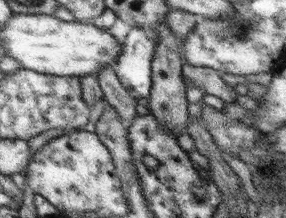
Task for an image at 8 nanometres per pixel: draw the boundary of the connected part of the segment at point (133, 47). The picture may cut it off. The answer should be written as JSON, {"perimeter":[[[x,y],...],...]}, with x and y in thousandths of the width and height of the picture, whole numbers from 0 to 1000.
{"perimeter":[[[472,119],[444,156],[430,225],[395,294],[423,394],[451,440],[521,454],[531,394],[531,257],[549,147],[514,119]]]}

